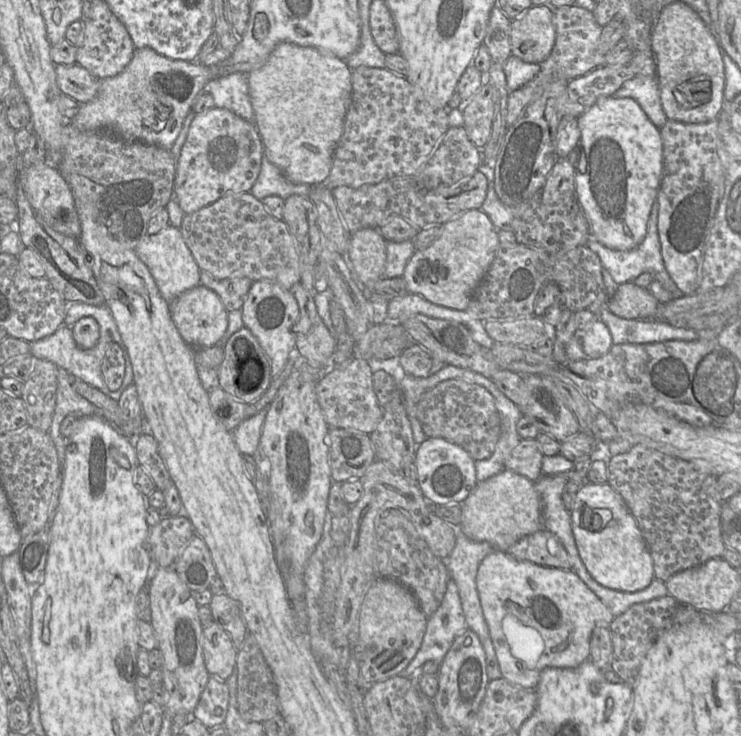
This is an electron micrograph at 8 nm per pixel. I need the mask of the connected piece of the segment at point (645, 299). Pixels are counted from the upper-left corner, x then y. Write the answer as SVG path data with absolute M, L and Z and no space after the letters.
M627 282L617 288L606 306L618 317L636 319L654 317L660 304L647 288Z

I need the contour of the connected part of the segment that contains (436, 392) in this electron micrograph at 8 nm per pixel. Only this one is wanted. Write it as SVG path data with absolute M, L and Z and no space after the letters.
M460 379L442 381L423 393L416 405L416 416L428 438L443 438L452 442L462 447L474 461L489 458L500 438L501 418L492 395L482 386Z

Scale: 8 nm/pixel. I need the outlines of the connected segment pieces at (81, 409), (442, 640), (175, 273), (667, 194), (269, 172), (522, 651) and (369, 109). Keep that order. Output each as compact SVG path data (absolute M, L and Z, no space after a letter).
M58 369L56 406L51 426L46 431L56 447L61 470L65 464L65 440L67 439L60 433L60 425L63 419L67 415L74 415L80 418L95 416L108 421L100 408L80 396L73 389L72 378L65 369Z
M449 577L440 606L428 618L421 645L401 675L419 676L422 665L430 660L440 665L455 638L467 628L458 587Z
M174 191L165 208L169 213L169 225L158 234L146 234L139 241L135 252L149 270L161 296L170 304L180 294L200 284L200 268L183 239L180 227L184 212L174 197Z
M718 118L705 123L670 119L660 129L660 134L663 175L657 201L662 258L677 287L683 294L691 295L702 280L705 244L725 187L725 170L718 153Z
M264 155L258 178L249 192L259 200L271 195L279 196L285 200L291 195L308 197L310 190L311 185L298 184L290 181L283 172Z
M493 550L480 562L476 574L476 585L483 610L483 615L488 625L489 634L492 640L502 677L512 684L515 684L526 690L536 689L540 680L541 672L547 667L574 668L589 659L590 638L594 628L597 626L609 626L615 617L610 609L598 598L598 596L593 591L589 589L589 587L573 570L543 566L532 563L528 560L519 560L509 555L507 552L500 550Z
M358 66L352 69L352 96L344 122L343 134L334 151L329 176L323 185L329 189L337 186L359 188L374 185L385 179L416 174L429 159L448 126L448 106L437 108L430 105L419 87L413 86L386 68Z

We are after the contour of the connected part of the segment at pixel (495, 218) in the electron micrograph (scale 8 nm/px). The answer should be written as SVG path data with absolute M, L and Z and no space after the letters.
M489 182L486 198L481 206L482 211L489 217L493 225L499 229L510 230L510 222L521 216L531 206L531 200L516 206L507 206L498 198L494 182Z

